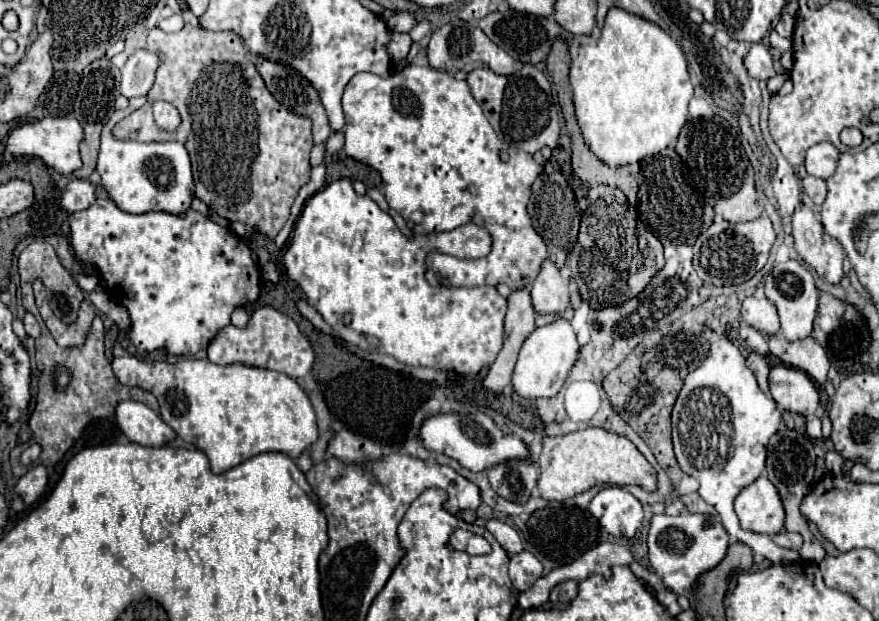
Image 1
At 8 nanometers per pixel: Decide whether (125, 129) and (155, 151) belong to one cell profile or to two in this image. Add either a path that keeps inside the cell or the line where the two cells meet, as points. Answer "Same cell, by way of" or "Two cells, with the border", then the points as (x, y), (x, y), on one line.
Two cells, with the border (137, 110), (126, 116), (123, 120), (120, 120), (111, 129), (112, 134), (119, 141), (143, 143), (181, 142), (188, 151), (191, 160), (195, 189)

